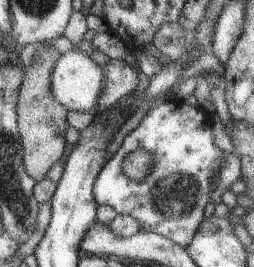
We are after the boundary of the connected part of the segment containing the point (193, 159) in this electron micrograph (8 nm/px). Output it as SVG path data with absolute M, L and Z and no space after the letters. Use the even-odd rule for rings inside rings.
M170 98L160 106L152 108L122 142L118 152L105 162L93 184L93 193L98 205L106 205L114 210L114 214L134 218L146 233L157 233L165 236L186 248L198 230L204 218L204 208L208 204L210 177L220 170L223 150L214 143L211 115L200 106L189 105L184 100ZM137 150L145 150L154 157L150 172L142 180L127 177L123 169L126 155Z

